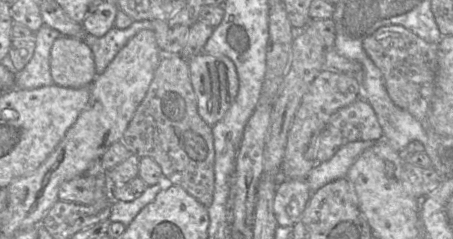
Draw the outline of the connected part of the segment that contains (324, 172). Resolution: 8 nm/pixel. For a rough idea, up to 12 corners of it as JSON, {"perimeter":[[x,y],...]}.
{"perimeter":[[345,142],[305,177],[313,193],[346,177],[375,142]]}

